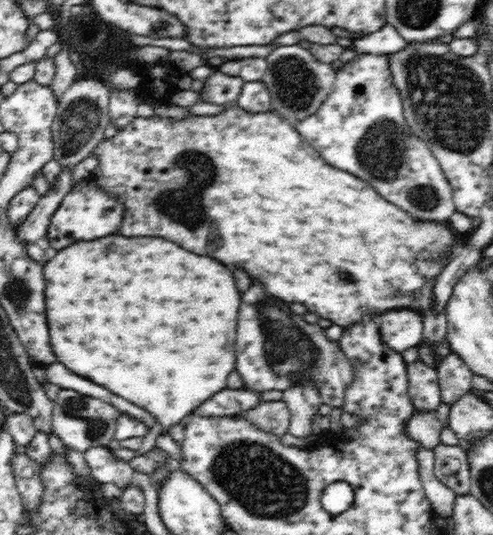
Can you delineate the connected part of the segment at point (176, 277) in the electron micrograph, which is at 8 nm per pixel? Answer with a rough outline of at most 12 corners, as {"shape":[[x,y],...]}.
{"shape":[[160,238],[45,260],[56,360],[164,432],[226,388],[240,292]]}

